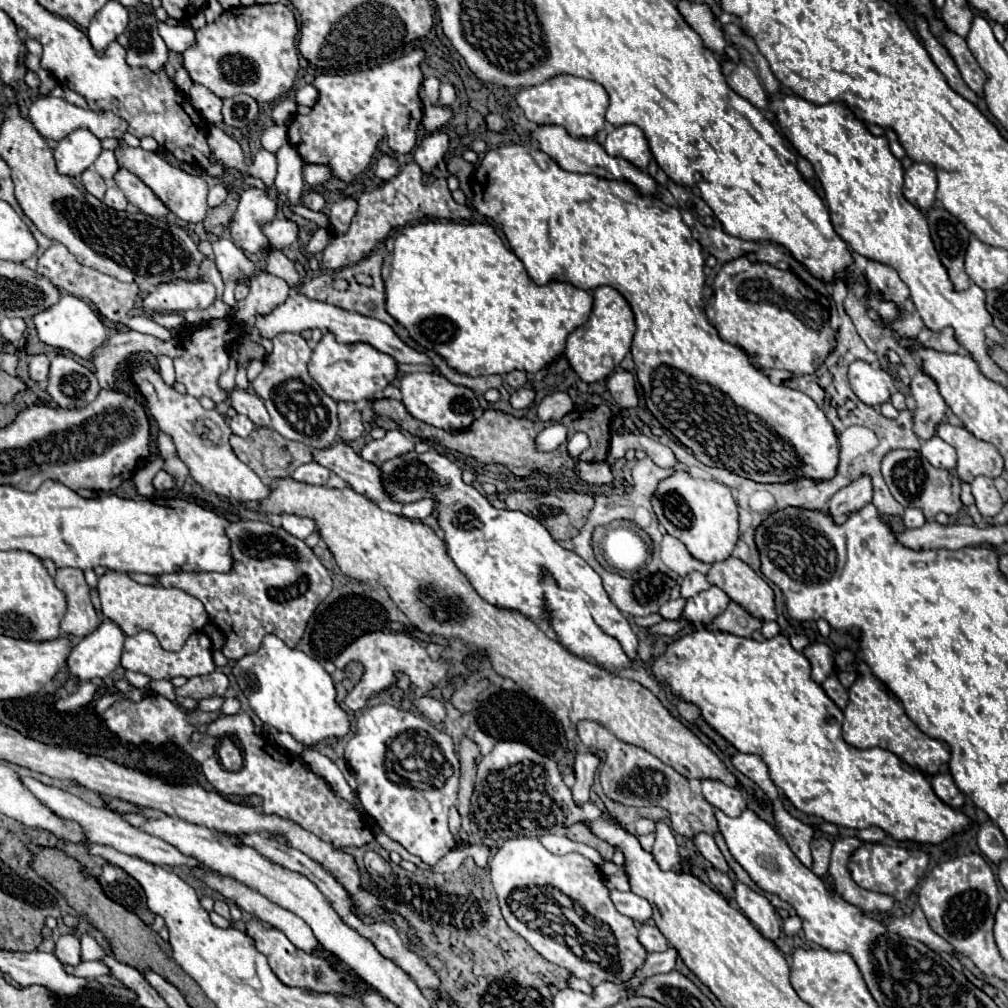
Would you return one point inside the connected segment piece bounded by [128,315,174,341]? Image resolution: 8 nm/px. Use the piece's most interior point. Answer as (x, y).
(142, 323)

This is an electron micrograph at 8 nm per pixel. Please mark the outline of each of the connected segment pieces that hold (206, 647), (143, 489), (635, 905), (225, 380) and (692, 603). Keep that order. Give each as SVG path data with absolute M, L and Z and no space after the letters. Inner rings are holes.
M140 631L134 637L126 637L124 653L122 653L122 667L130 669L130 671L144 673L150 679L172 679L172 677L178 677L178 675L184 675L184 677L190 679L190 677L196 677L196 675L208 675L216 669L216 665L212 661L212 641L202 631L194 631L188 637L186 645L176 653L162 649L156 635L150 633L150 631Z
M156 457L152 463L148 463L146 469L138 469L134 473L132 481L134 481L134 485L136 485L136 489L138 489L140 495L144 495L144 497L152 497L154 495L152 477L162 469L162 465L164 465L164 459L162 457Z
M612 891L612 901L620 913L626 917L632 917L638 923L644 923L652 917L652 907L644 897L634 895L632 891L622 893L622 891Z
M230 347L230 361L229 368L226 373L223 373L219 379L219 385L225 391L231 391L236 387L235 376L237 372L237 362L232 354L232 347Z
M716 585L706 589L704 593L698 593L696 597L686 601L682 617L690 621L692 625L706 625L716 615L720 615L730 603L730 597Z

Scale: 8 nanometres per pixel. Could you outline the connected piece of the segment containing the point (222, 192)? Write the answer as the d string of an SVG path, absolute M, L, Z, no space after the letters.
M220 183L212 185L210 193L208 193L208 205L220 205L226 199L226 195L228 195L228 191Z

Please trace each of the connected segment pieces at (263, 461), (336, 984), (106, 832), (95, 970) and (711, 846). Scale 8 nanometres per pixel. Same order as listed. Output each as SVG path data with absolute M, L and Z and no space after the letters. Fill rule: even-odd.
M266 427L254 429L254 433L250 433L248 437L232 435L230 437L230 447L238 455L238 459L244 461L262 481L274 481L274 479L288 477L292 473L292 469L296 469L296 467L300 467L304 463L310 463L314 459L310 447L306 447L304 443L290 441L290 439L282 437L278 431L266 429Z
M250 919L246 923L246 927L248 927L246 933L256 941L256 947L260 949L260 953L264 953L268 957L268 963L270 963L272 971L286 985L302 987L302 989L310 989L310 991L318 991L318 993L346 993L346 995L352 995L352 991L342 983L342 975L332 969L330 961L324 961L322 957L308 955L308 953L296 949L284 933L280 933L278 929L272 929L272 927L264 927L258 919Z
M20 777L22 785L26 785L26 789L42 803L46 805L54 815L66 819L66 821L74 821L80 825L82 833L84 833L84 839L90 841L90 843L98 843L98 845L108 845L120 853L126 853L126 855L134 855L134 857L140 857L148 863L154 863L154 865L172 865L172 867L202 867L196 859L192 857L184 857L176 847L168 845L164 839L158 839L158 837L152 837L132 825L128 825L124 819L120 819L116 813L104 809L104 807L92 807L88 805L86 801L82 801L80 797L60 789L60 787L54 787L54 785L46 785L38 779L32 779L32 777Z
M86 961L86 963L78 963L78 965L62 963L62 967L68 975L76 975L76 977L100 977L100 975L108 973L108 969L104 969L104 965L100 965L98 961Z
M698 833L696 837L694 837L694 843L696 843L696 847L698 847L698 851L716 867L716 869L720 869L720 871L724 871L732 881L736 881L736 875L734 875L734 871L728 867L728 863L726 863L726 859L724 859L724 855L720 853L720 849L716 847L716 843L714 843L714 837L712 835L706 835L706 833Z

